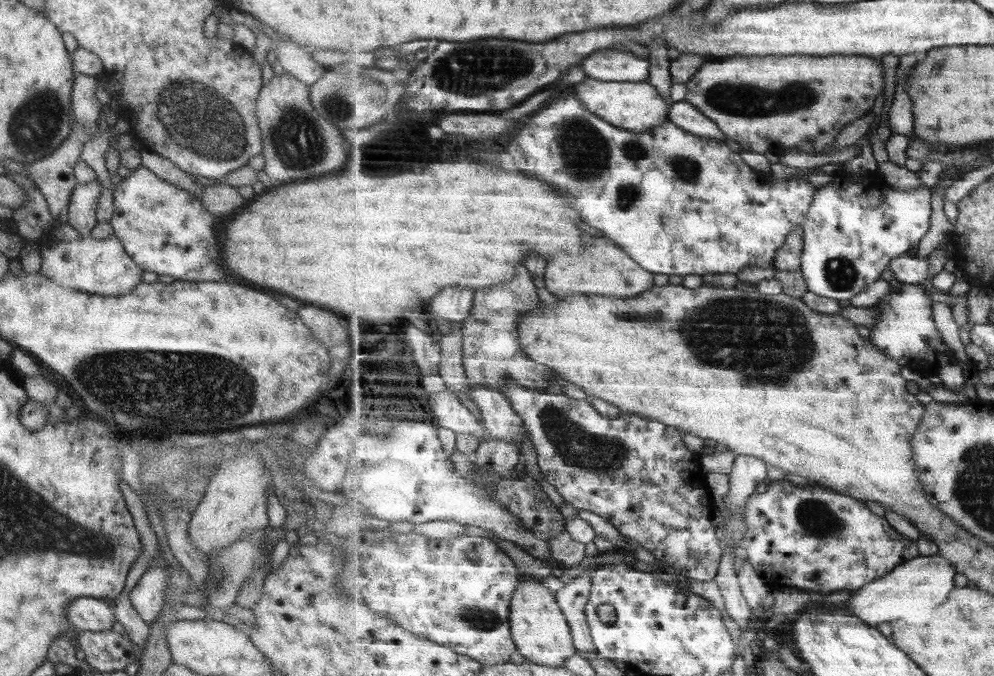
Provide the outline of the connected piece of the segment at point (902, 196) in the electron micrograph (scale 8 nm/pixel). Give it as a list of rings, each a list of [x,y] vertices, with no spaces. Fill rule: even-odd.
[[[839,176],[832,185],[816,192],[816,201],[812,205],[810,215],[803,224],[805,250],[803,254],[803,273],[810,292],[836,301],[852,301],[855,296],[868,290],[868,287],[879,281],[884,272],[891,268],[893,260],[906,255],[912,248],[919,248],[924,238],[932,230],[934,216],[933,190],[921,187],[916,191],[898,191],[886,188],[884,198],[890,196],[882,206],[872,206],[872,198],[866,198],[864,181]]]

